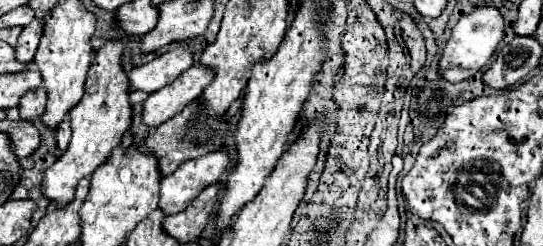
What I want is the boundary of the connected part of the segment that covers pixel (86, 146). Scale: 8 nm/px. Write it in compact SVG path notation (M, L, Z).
M118 39L106 41L106 45L96 51L96 59L92 63L92 69L88 71L84 97L70 109L72 141L68 149L56 159L56 163L46 169L42 181L42 193L58 205L68 205L68 201L74 199L74 189L78 181L82 177L90 177L96 167L108 159L110 151L122 141L124 131L130 127L130 85L128 75L122 67L122 51L124 45Z

